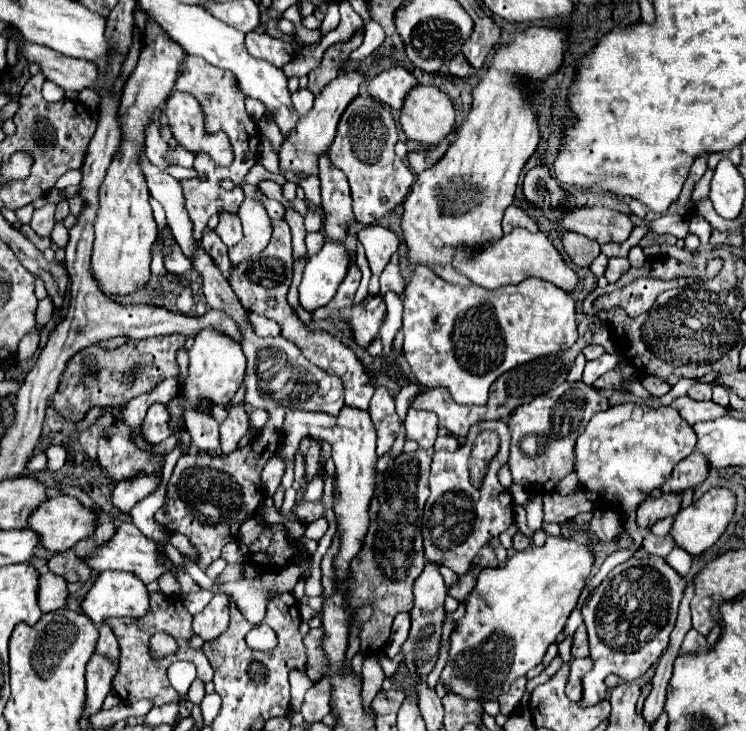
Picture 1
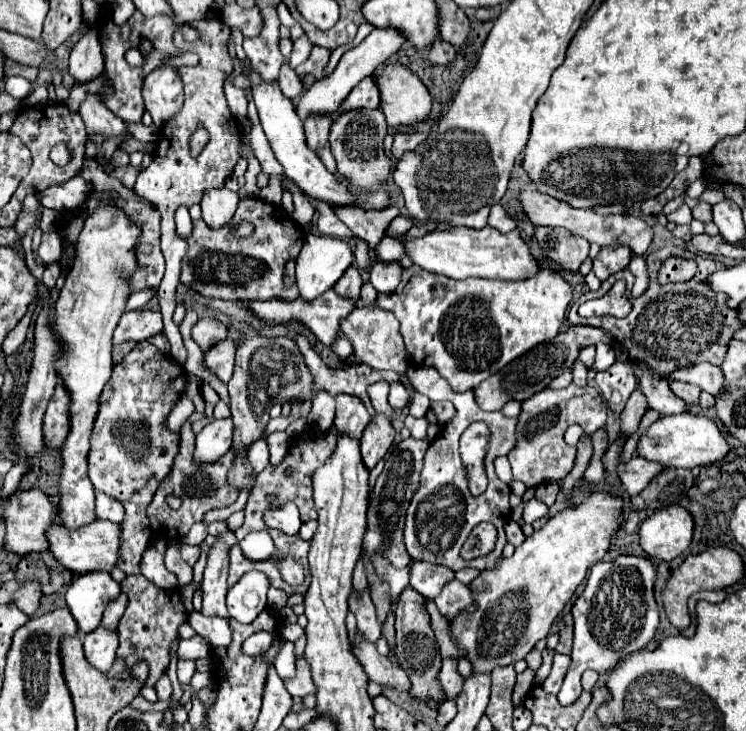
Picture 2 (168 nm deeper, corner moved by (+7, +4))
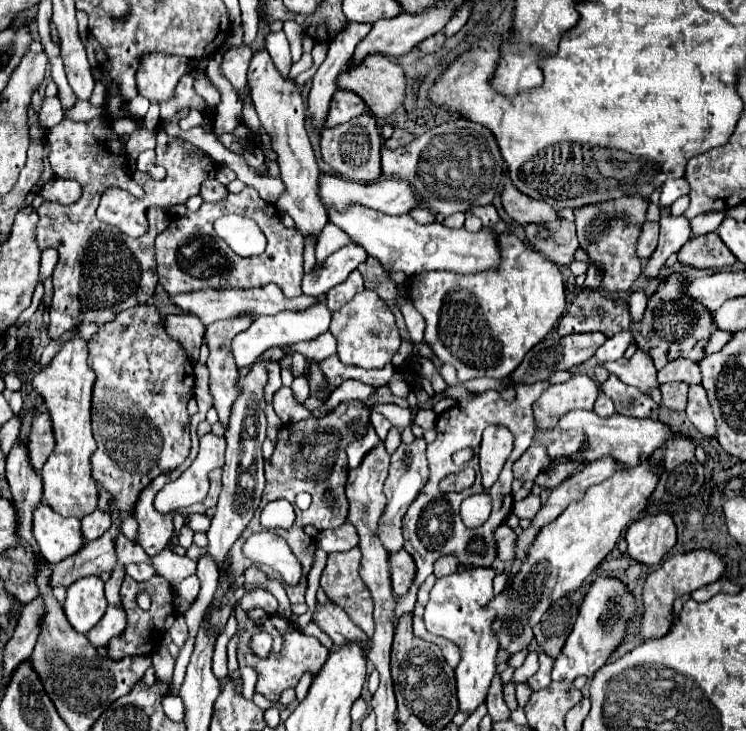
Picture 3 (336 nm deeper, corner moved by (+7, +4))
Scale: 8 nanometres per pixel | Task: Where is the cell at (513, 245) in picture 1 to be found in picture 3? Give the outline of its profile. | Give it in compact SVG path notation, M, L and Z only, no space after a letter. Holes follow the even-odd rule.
M349 207L345 213L329 211L329 221L341 227L369 255L379 259L385 269L405 271L409 277L421 275L425 271L453 271L469 275L489 271L501 263L497 233L489 227L471 233L465 229L449 229L439 223L419 225L409 215L387 215L367 207Z

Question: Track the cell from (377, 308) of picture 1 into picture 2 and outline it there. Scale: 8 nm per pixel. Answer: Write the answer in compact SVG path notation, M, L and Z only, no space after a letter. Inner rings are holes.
M331 289L325 295L313 299L313 301L305 301L305 299L295 299L295 301L285 301L285 299L267 299L267 301L249 301L247 307L263 321L267 323L281 323L287 325L291 321L301 323L311 335L315 335L317 341L321 341L323 345L331 345L337 339L339 333L339 321L347 315L347 301L343 301L341 297L337 297L337 293Z

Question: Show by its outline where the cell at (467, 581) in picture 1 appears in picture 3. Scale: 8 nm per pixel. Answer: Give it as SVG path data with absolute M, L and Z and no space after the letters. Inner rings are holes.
M401 549L397 555L391 555L391 575L393 575L393 591L395 595L405 595L411 589L411 583L417 575L417 565L413 557Z

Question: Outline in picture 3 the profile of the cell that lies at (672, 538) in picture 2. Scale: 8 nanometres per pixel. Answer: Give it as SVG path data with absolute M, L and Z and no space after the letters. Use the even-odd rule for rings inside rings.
M653 513L635 521L627 533L627 553L649 567L659 565L677 543L677 527L669 513Z

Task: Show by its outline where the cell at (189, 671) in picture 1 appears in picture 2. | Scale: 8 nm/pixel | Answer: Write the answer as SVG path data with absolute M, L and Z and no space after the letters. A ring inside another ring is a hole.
M195 635L195 637L179 643L179 657L185 657L185 659L207 657L209 649L211 649L211 645L201 635Z

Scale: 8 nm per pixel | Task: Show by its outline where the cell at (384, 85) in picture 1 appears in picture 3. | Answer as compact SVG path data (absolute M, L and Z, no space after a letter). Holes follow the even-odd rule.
M337 89L337 95L333 95L333 103L329 107L329 119L325 121L325 127L335 127L341 123L347 123L349 119L353 119L365 111L367 111L367 105L357 93Z

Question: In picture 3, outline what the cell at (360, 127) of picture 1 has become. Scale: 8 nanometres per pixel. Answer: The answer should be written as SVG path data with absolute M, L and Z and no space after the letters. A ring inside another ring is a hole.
M363 113L343 125L323 129L321 133L321 153L325 163L341 177L361 183L371 183L381 177L381 135L377 129L377 119L371 113Z

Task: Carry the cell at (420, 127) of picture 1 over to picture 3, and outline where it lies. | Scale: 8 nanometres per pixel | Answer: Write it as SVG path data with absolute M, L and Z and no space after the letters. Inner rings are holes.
M385 55L365 57L357 67L341 73L341 79L337 79L337 85L341 89L351 89L357 95L361 95L367 103L367 109L371 109L373 115L377 115L379 119L391 117L405 103L405 87L407 87L405 71L401 69L401 65L393 63Z

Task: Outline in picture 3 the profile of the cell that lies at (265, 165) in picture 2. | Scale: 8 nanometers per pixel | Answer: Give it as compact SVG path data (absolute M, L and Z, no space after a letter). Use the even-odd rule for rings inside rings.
M239 45L239 47L229 47L227 53L223 55L223 75L231 81L231 85L237 89L239 99L249 97L249 85L247 85L247 67L253 51L249 45Z

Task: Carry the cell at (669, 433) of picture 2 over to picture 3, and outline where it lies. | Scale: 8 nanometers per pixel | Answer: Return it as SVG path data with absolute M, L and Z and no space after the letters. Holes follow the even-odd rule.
M569 411L563 415L553 431L537 431L535 439L543 443L551 455L551 459L563 457L563 455L573 455L579 451L579 447L587 441L589 449L585 453L587 461L595 461L603 455L611 455L615 461L635 467L641 461L649 459L653 451L663 447L669 439L675 437L675 431L661 423L659 419L637 419L637 417L627 417L627 415L611 415L607 419L599 417L595 411Z

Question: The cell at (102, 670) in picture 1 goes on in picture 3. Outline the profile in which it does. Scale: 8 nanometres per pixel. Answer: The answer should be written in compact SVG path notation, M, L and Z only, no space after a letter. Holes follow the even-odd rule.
M107 607L107 613L103 615L101 623L97 623L97 627L93 627L93 631L87 633L87 639L95 649L107 647L107 643L113 637L121 635L123 629L125 629L125 611L119 607Z

